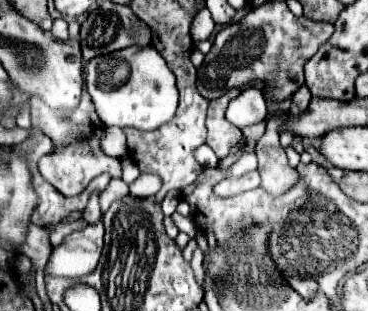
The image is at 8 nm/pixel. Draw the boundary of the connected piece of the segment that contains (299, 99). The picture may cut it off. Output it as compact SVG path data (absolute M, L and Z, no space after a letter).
M303 85L303 87L293 95L289 113L291 113L291 115L299 115L299 111L303 111L303 109L309 105L309 101L311 101L311 93L309 93L309 89Z

